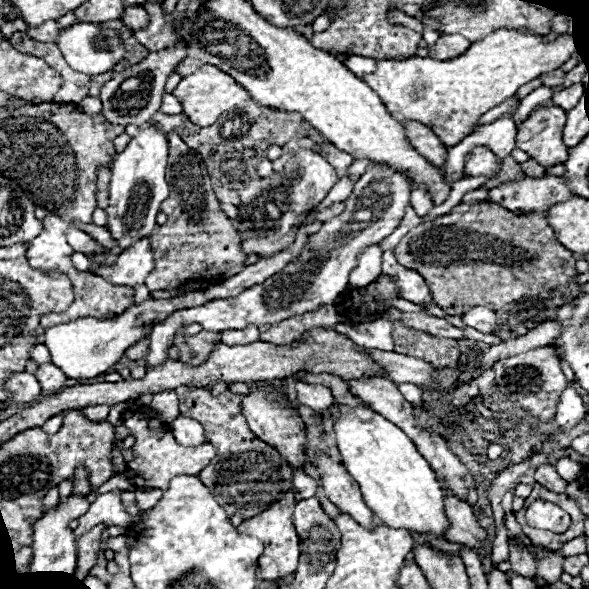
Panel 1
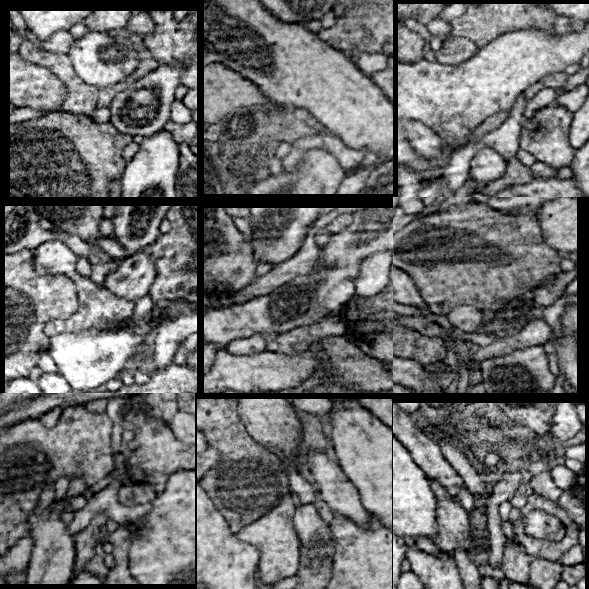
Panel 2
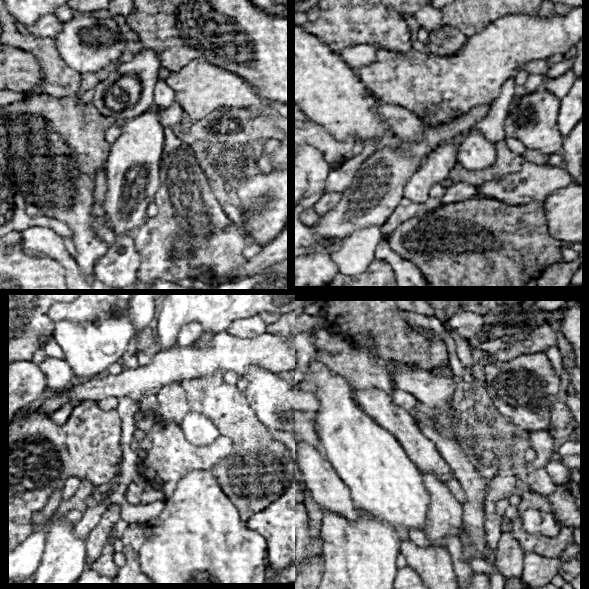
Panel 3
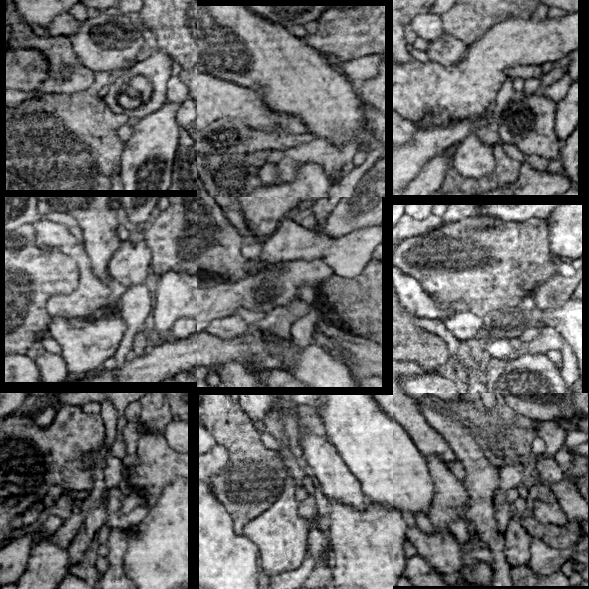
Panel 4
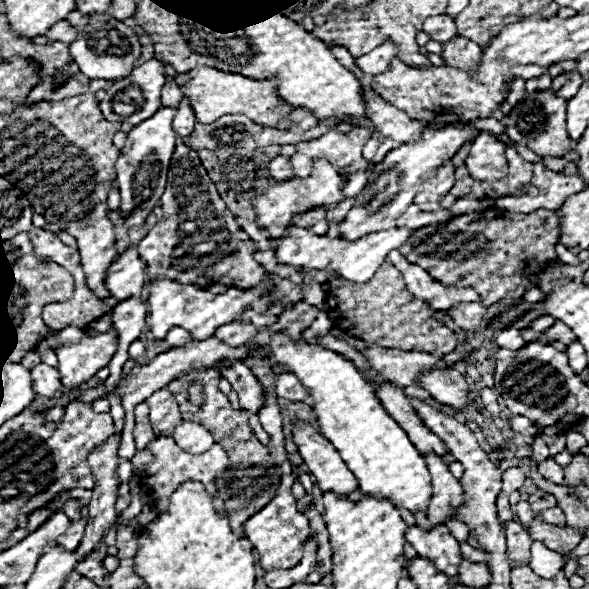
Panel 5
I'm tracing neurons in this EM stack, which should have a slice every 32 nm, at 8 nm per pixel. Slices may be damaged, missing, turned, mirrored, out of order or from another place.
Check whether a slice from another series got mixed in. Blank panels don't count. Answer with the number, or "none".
none

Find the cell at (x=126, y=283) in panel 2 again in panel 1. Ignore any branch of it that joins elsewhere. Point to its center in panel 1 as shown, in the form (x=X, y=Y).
(x=131, y=268)

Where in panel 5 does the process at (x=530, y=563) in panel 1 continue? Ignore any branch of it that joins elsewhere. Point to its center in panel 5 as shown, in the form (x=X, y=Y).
(x=518, y=538)

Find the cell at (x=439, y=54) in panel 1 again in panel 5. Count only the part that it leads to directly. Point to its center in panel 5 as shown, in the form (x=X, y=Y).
(x=461, y=53)

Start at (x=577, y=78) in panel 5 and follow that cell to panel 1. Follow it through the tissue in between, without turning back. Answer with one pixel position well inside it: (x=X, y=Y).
(x=569, y=98)

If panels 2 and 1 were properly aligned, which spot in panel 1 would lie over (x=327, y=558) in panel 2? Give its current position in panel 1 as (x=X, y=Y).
(x=328, y=552)

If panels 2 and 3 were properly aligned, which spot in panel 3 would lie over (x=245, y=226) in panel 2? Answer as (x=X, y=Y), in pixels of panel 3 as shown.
(x=230, y=209)

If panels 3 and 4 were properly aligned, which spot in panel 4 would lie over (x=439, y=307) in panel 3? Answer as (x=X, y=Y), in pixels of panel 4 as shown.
(x=441, y=309)

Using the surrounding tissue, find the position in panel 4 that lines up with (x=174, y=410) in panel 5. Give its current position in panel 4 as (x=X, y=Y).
(x=166, y=410)

